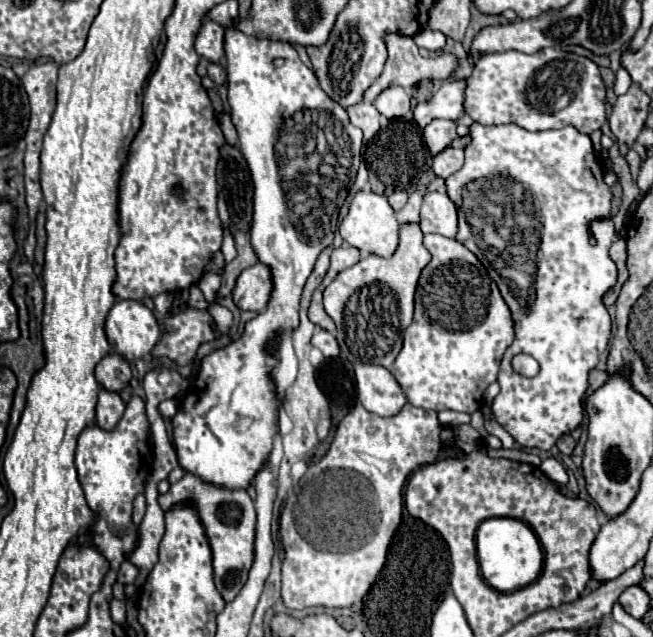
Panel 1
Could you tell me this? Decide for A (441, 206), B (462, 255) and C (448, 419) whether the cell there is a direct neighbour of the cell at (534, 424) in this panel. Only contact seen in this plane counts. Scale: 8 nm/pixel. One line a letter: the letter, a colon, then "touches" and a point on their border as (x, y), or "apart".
A: touches (456, 212)
B: touches (512, 320)
C: apart

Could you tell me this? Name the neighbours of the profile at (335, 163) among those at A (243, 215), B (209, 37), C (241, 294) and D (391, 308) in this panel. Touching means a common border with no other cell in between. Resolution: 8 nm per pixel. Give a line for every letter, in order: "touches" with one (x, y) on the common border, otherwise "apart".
A: touches (252, 202)
B: touches (223, 45)
C: touches (271, 284)
D: apart

